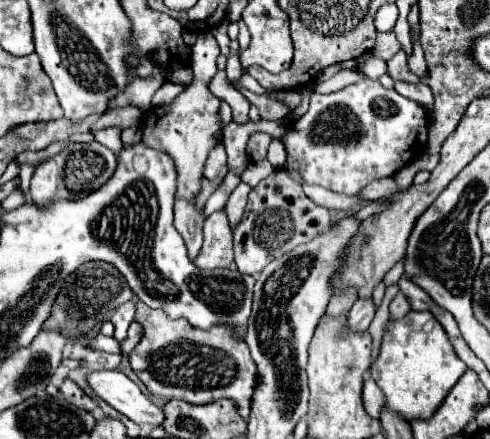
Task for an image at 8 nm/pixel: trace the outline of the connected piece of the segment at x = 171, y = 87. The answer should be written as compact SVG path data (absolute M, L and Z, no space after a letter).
M164 82L164 84L160 86L160 90L154 94L152 102L158 102L158 106L166 106L166 104L170 104L182 90L184 90L184 86L180 86L180 84Z

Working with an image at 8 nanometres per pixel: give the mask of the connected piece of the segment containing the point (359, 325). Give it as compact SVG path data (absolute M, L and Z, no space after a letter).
M356 300L346 316L346 328L350 328L352 332L366 332L372 318L374 318L372 300Z

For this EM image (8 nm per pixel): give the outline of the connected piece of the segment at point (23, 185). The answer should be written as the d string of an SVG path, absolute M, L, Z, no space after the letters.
M24 164L24 166L20 166L19 188L26 196L29 195L32 174L34 174L34 166L30 166L30 164Z

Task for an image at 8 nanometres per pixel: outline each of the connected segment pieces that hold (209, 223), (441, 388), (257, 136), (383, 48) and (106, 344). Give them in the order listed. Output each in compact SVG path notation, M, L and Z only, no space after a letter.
M224 210L204 222L204 246L196 258L198 268L228 268L234 262L232 232Z
M408 312L400 322L388 324L384 340L382 340L380 356L372 364L370 374L376 380L376 384L380 386L380 390L384 392L388 406L394 412L402 414L406 420L414 420L414 418L428 418L428 416L432 416L434 410L444 400L444 396L448 394L448 390L464 374L464 370L466 370L466 364L452 350L450 340L448 340L444 328L440 326L440 322L430 312Z
M254 132L254 134L250 136L248 146L246 146L248 160L264 160L270 140L272 140L272 136L268 136L266 132Z
M378 32L376 44L372 48L372 56L382 58L382 60L390 60L396 52L396 36L394 32Z
M101 333L91 339L89 347L91 349L106 351L108 353L121 353L118 341L114 337L108 337Z

